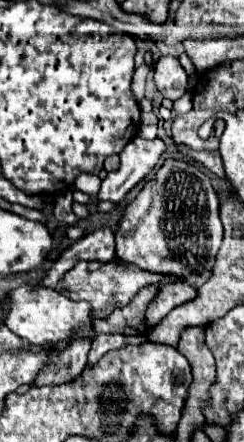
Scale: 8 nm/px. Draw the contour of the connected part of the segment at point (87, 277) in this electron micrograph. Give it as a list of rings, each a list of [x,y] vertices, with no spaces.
[[[78,261],[68,273],[64,273],[64,277],[58,281],[56,291],[70,297],[70,299],[78,299],[78,301],[88,301],[92,305],[92,317],[94,319],[106,319],[116,307],[124,307],[128,305],[136,293],[142,287],[150,287],[150,285],[166,285],[172,281],[182,281],[182,277],[176,275],[168,275],[168,273],[154,273],[154,271],[146,271],[140,269],[132,263],[120,263],[120,261],[108,261],[102,263],[100,269],[90,271],[88,269],[88,261]]]

